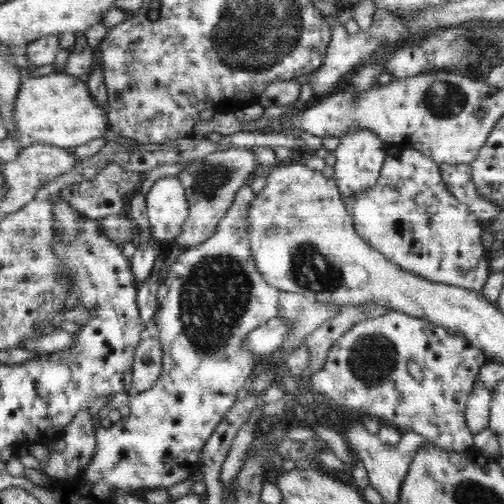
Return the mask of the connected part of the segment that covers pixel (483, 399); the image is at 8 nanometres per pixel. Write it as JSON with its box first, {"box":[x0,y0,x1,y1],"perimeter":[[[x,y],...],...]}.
{"box":[465,380,492,435],"perimeter":[[[477,380],[472,394],[468,394],[465,411],[465,422],[473,435],[489,427],[490,404],[492,404],[492,390],[488,390]]]}

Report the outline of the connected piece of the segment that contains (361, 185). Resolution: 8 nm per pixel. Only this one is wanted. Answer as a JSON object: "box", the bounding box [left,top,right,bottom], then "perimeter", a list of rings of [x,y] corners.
{"box":[333,128,387,201],"perimeter":[[[356,128],[356,130],[352,130],[340,138],[340,144],[335,149],[334,154],[336,161],[333,179],[336,181],[341,199],[346,201],[356,192],[368,190],[378,182],[380,170],[382,170],[387,156],[387,147],[377,134]]]}

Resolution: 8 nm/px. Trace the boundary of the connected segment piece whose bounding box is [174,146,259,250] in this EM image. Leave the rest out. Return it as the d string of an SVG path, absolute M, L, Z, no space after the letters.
M231 146L226 150L212 151L212 154L183 168L177 175L177 179L184 186L189 207L188 218L184 222L182 232L174 238L174 241L179 244L180 250L196 246L216 232L220 219L235 202L236 192L242 186L250 184L258 164L252 147Z

